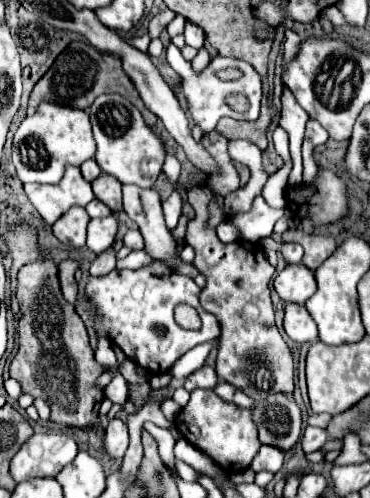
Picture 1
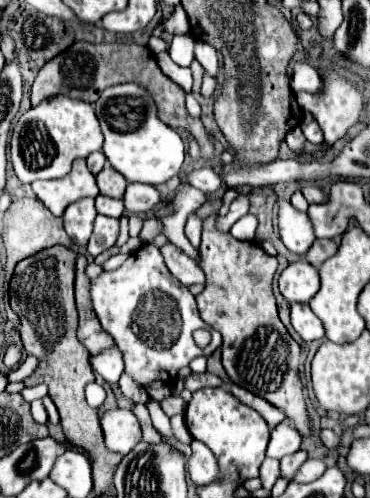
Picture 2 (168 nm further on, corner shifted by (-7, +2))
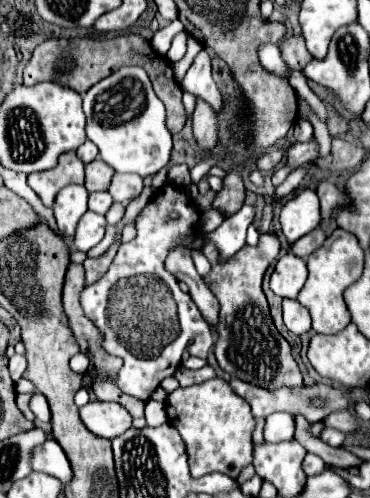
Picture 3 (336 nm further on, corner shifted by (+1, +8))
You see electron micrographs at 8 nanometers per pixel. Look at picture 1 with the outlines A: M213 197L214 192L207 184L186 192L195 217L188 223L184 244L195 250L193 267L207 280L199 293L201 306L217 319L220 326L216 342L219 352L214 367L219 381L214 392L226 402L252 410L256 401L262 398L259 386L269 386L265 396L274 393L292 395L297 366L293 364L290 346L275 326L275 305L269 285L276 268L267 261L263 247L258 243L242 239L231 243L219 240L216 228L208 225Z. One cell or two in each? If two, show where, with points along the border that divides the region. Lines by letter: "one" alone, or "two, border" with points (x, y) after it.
A: two, border (219, 380), (227, 381), (255, 401)

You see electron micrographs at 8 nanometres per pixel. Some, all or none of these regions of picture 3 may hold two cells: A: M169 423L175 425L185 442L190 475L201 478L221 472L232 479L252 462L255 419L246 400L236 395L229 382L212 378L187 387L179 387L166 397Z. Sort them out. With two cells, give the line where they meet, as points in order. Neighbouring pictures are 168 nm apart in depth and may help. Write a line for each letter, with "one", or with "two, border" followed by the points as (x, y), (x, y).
A: one

